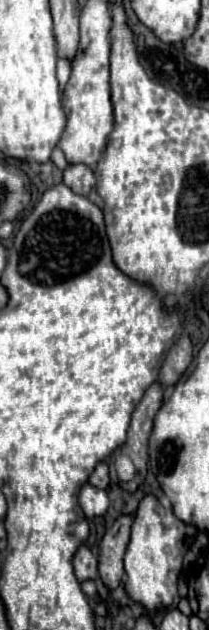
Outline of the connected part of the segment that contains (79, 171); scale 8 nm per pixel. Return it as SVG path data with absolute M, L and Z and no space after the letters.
M70 164L64 170L64 184L70 186L76 194L88 196L90 188L96 184L96 176L86 164Z

